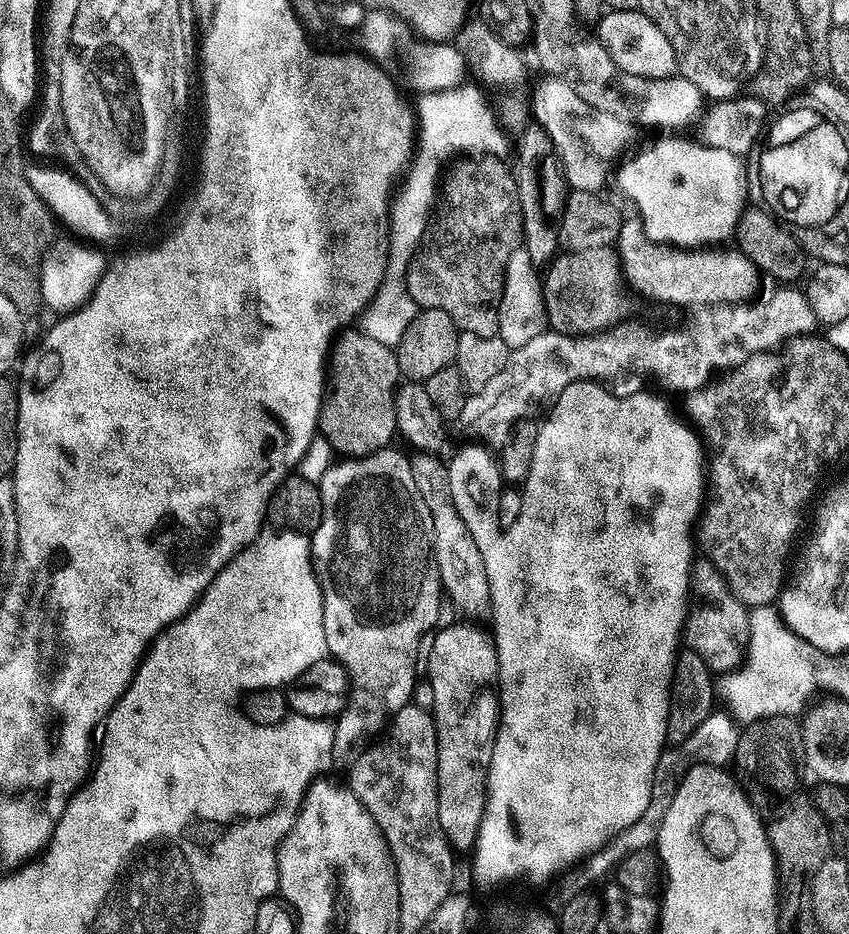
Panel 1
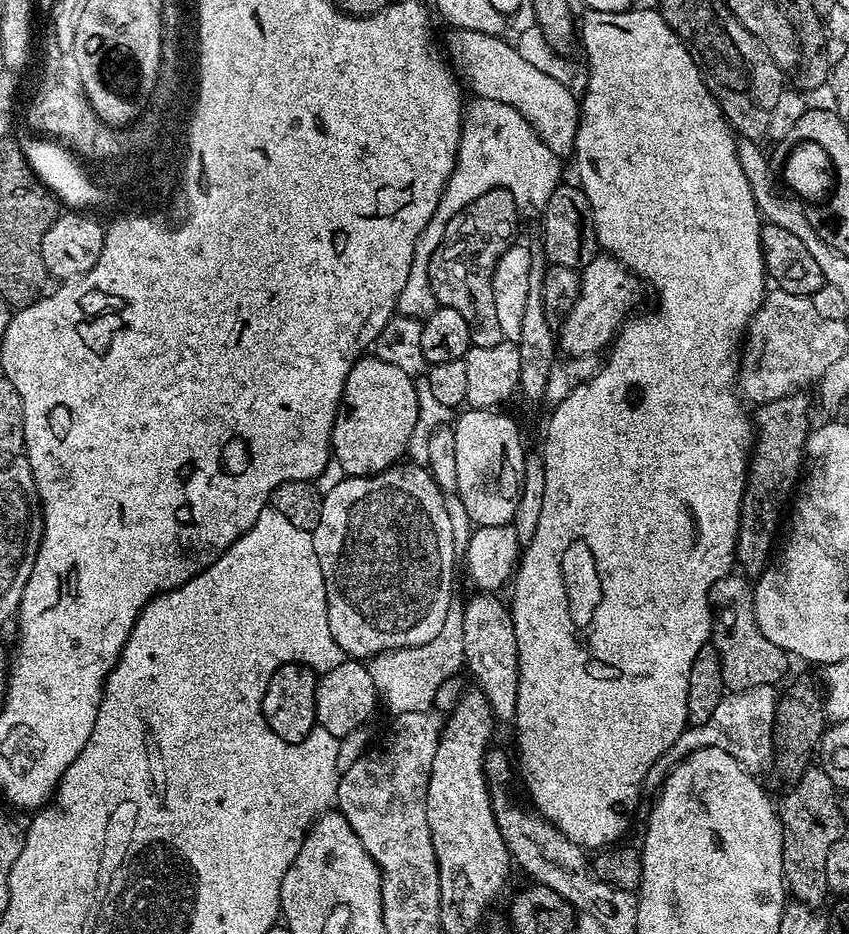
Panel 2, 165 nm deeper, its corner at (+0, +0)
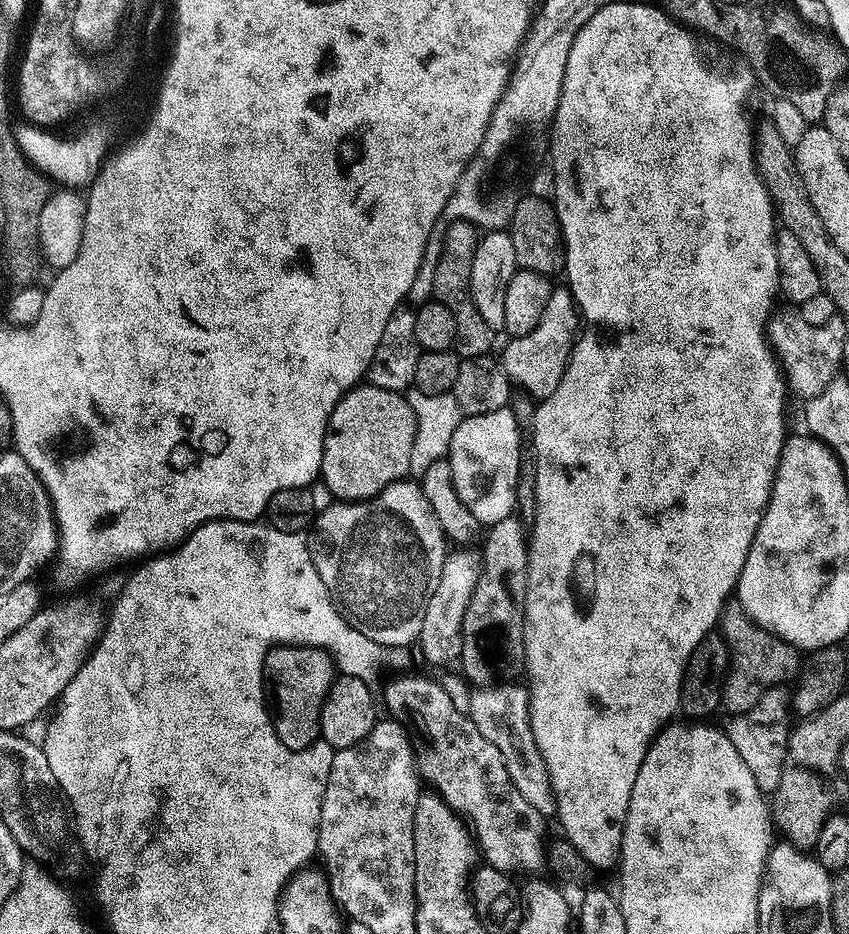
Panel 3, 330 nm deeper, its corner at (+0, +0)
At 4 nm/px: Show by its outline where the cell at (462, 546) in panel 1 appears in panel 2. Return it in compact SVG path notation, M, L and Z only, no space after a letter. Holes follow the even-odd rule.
M476 594L463 601L462 618L465 634L464 663L476 679L475 687L488 699L488 706L497 721L511 721L516 715L516 686L518 684L518 656L516 635L509 609L496 594Z

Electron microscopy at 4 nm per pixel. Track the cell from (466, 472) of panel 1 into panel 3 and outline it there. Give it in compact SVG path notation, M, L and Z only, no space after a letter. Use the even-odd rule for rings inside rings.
M507 407L490 410L490 414L464 416L450 440L446 459L454 474L458 496L482 526L502 522L502 518L516 512L516 491L524 453L520 428L522 422L511 407Z

